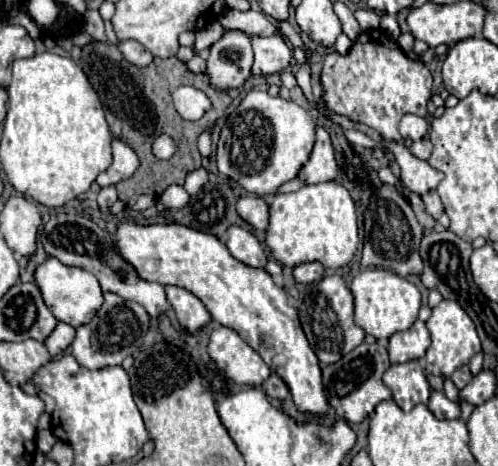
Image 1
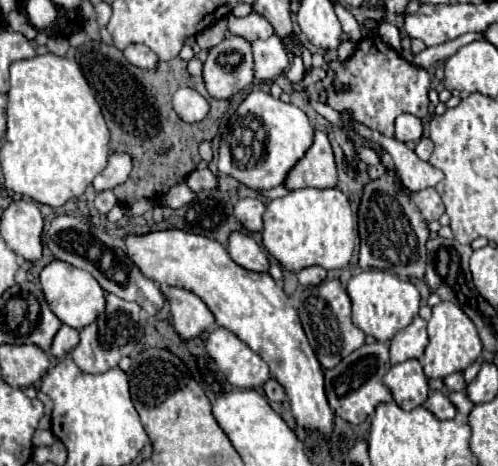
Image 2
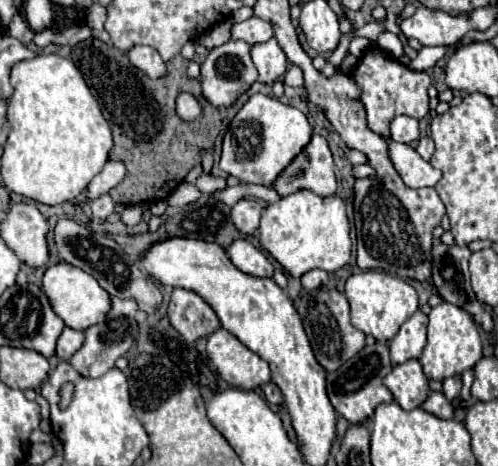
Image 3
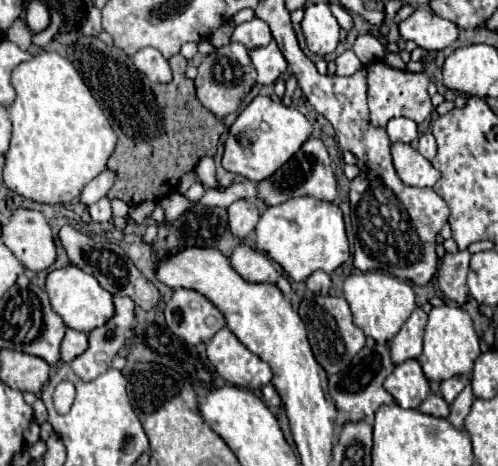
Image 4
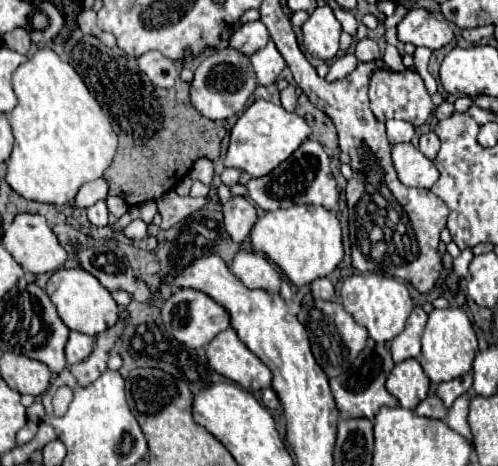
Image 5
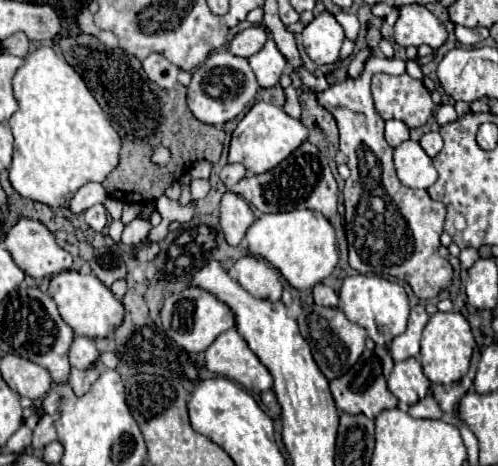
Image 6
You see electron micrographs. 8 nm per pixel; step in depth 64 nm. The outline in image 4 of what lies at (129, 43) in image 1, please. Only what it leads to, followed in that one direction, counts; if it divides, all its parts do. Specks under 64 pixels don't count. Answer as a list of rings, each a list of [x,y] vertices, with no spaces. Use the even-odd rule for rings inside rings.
[[[142,48],[132,56],[134,66],[144,72],[152,82],[170,82],[172,72],[168,66],[168,60],[156,50],[156,48]]]

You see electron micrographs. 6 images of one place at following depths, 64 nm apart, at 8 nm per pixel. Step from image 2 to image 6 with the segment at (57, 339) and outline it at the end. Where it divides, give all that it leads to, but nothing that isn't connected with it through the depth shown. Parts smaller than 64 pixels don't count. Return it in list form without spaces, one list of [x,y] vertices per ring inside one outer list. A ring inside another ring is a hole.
[[[74,336],[68,356],[70,356],[70,364],[74,368],[88,368],[88,364],[92,364],[92,360],[96,360],[96,356],[100,356],[100,352],[92,338]]]

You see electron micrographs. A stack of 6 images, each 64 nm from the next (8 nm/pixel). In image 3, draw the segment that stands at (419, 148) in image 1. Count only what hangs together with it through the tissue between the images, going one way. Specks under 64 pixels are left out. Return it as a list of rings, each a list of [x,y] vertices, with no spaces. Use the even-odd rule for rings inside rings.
[[[428,136],[420,138],[416,152],[418,152],[418,154],[424,158],[424,160],[430,160],[430,156],[432,156],[432,152],[434,152],[434,142],[432,142]]]

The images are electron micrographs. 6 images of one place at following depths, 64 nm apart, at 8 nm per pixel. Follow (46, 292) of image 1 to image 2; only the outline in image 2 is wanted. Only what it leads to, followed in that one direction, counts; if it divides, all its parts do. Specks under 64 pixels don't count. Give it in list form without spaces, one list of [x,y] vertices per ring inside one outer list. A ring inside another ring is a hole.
[[[52,260],[48,266],[42,268],[40,284],[52,312],[72,328],[84,328],[92,324],[92,320],[100,316],[100,312],[104,312],[104,290],[96,282],[96,278],[86,270],[64,264],[62,260]]]

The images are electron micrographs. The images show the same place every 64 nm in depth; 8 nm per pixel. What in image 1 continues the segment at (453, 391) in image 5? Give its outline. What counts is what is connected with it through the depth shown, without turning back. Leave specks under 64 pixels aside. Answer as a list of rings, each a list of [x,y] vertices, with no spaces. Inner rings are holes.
[[[460,366],[460,368],[452,374],[452,380],[454,380],[454,384],[456,384],[458,390],[464,388],[464,386],[472,380],[472,372],[470,372],[470,368],[468,368],[468,366]]]

